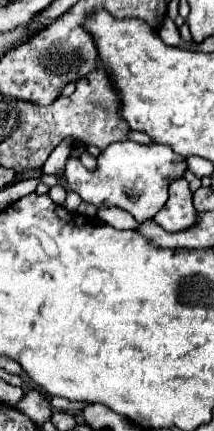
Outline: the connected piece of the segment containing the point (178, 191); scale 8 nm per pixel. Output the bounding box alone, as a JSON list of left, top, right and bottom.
[155,179,197,233]

